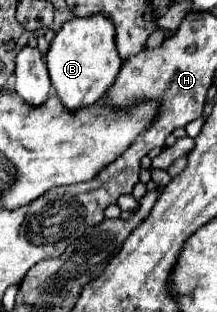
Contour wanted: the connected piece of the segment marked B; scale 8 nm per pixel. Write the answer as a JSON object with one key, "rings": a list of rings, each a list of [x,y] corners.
{"rings":[[[102,16],[72,18],[52,40],[50,50],[46,54],[46,64],[52,86],[68,112],[76,112],[80,108],[96,104],[114,84],[114,78],[118,76],[118,70],[122,66],[114,42],[112,22]]]}

